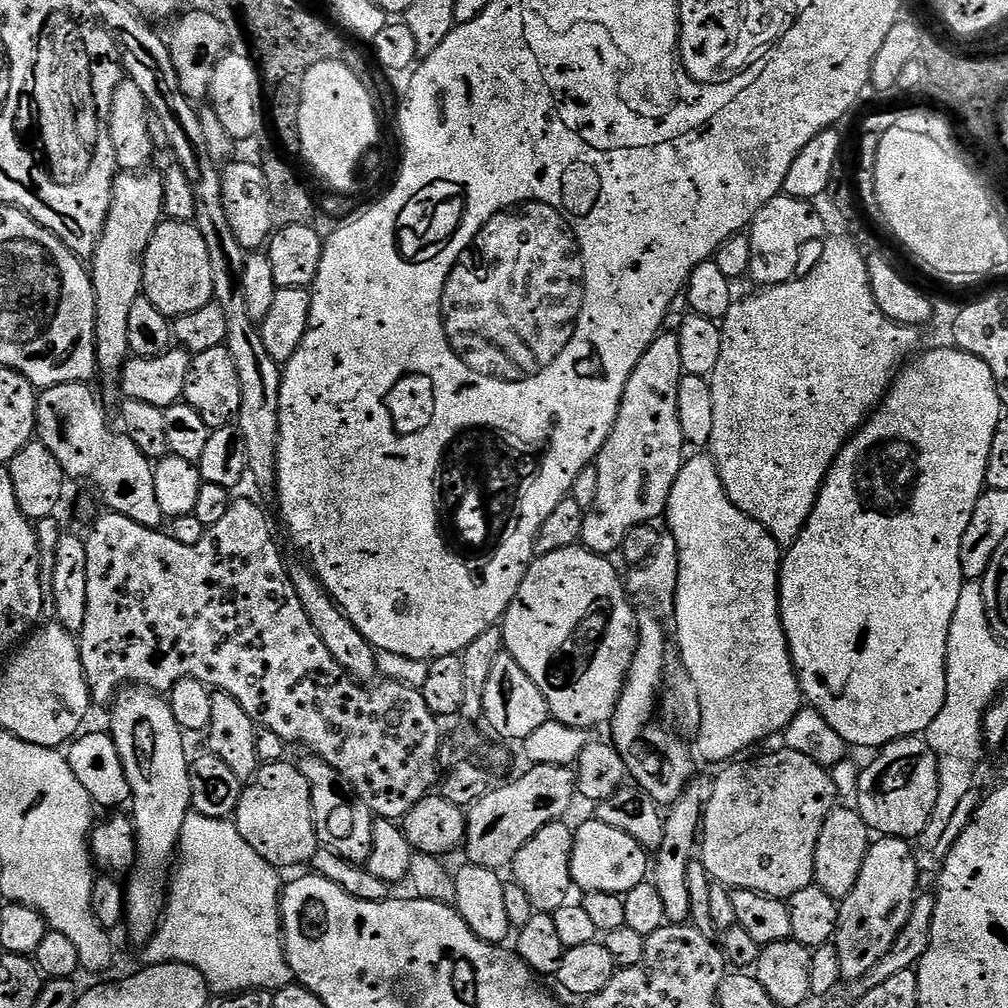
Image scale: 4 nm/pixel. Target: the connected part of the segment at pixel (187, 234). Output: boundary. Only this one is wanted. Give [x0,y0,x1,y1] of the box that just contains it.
[142,219,216,318]

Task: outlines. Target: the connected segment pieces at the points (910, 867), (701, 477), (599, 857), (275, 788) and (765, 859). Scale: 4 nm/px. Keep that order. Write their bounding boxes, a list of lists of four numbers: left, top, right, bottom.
[[834,838,920,982],[666,454,802,766],[572,818,650,895],[234,763,322,870],[698,746,838,901]]

